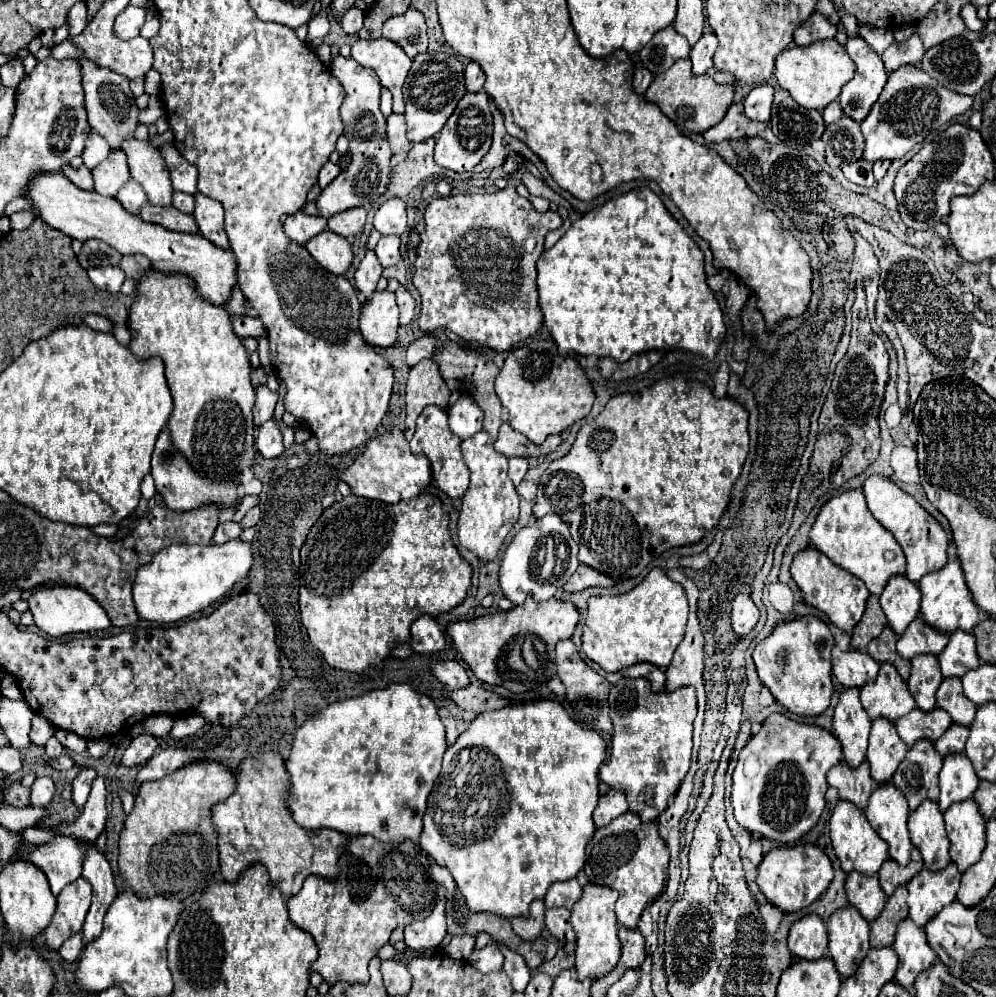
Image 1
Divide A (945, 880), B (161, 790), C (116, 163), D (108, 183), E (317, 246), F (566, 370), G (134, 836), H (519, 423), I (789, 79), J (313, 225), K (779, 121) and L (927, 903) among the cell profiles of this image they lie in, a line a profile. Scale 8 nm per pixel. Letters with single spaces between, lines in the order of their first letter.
A L
B G
C D
E
F H
I
J
K

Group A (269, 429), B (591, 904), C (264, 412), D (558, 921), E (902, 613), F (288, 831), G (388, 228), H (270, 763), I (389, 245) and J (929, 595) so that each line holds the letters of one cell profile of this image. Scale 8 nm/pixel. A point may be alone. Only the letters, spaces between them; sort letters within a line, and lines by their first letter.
A
B
C
D
E
F H
G
I
J

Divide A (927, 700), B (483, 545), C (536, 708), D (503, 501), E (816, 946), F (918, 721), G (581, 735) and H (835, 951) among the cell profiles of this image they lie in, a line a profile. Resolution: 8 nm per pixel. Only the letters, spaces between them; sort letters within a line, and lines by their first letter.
A
B D
C G
E
F
H

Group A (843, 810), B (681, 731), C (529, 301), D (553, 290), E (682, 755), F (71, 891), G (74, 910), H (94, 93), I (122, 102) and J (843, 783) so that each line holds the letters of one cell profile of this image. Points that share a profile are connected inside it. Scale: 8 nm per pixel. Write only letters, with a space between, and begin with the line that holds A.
A
B E
C
D
F G
H I
J

